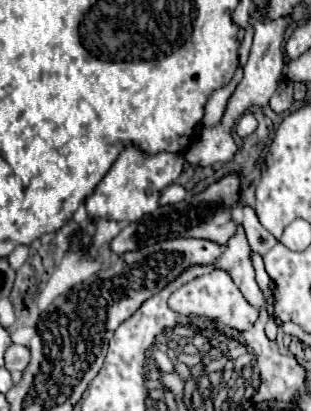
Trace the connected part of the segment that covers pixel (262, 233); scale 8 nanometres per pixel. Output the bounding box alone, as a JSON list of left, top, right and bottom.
[243,204,277,254]

